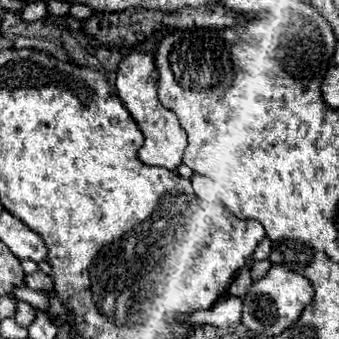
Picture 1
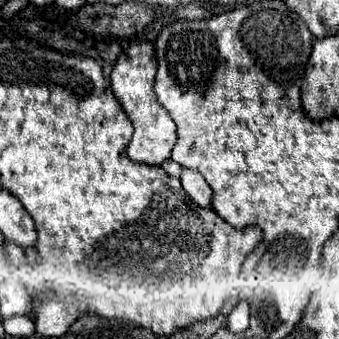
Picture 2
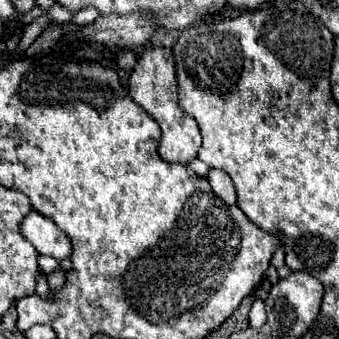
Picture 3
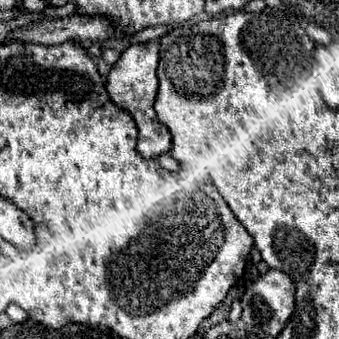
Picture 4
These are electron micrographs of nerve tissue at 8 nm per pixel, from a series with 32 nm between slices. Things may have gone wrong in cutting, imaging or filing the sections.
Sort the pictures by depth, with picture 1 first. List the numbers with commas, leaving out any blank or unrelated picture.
1, 2, 3, 4

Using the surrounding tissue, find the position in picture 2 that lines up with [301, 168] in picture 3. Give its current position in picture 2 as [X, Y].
[275, 170]

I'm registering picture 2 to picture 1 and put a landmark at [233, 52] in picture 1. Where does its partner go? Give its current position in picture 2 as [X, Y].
[218, 43]

